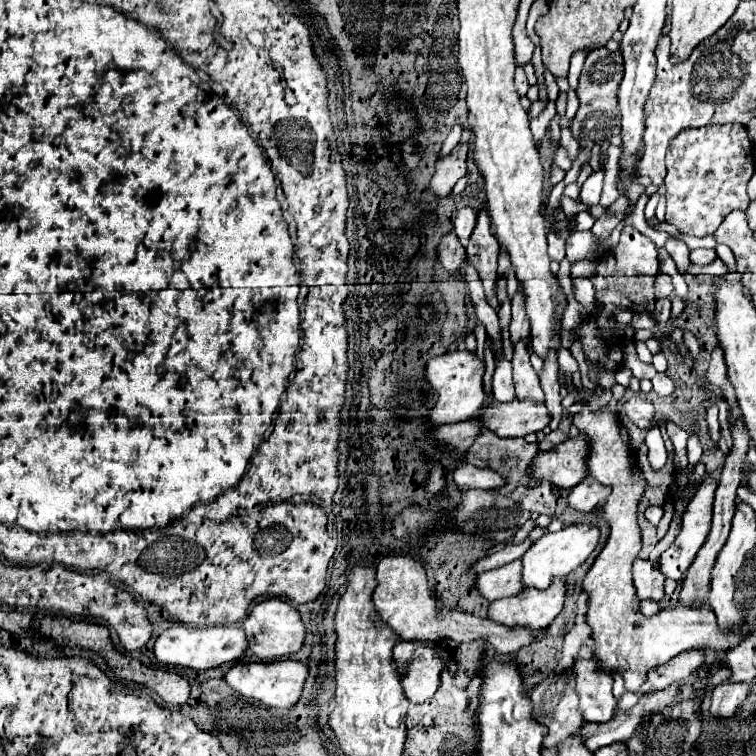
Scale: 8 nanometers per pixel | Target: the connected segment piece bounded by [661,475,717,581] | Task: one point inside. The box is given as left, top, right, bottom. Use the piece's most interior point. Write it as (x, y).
(675, 561)

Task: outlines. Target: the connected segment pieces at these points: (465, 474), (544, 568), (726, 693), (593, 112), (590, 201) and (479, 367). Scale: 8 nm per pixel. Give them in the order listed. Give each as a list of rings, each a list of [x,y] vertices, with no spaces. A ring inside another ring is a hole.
[[[469,463],[457,467],[453,477],[461,489],[499,489],[501,485],[505,485],[505,477],[501,477],[499,473],[491,469],[479,469]]]
[[[569,525],[557,533],[547,533],[521,557],[523,559],[523,587],[545,589],[551,577],[567,577],[575,567],[579,567],[599,543],[599,527],[593,525]]]
[[[723,683],[713,691],[711,697],[711,713],[715,717],[733,717],[739,705],[747,699],[751,691],[749,683]]]
[[[599,47],[593,53],[589,53],[589,59],[585,59],[585,67],[579,77],[579,89],[577,89],[577,97],[581,105],[571,125],[571,131],[581,143],[581,147],[595,147],[611,139],[613,135],[621,133],[621,113],[617,105],[617,89],[621,77],[623,77],[621,51],[611,53],[607,47]]]
[[[600,169],[593,172],[581,188],[581,201],[584,204],[595,206],[599,204],[604,182],[605,171]]]
[[[449,351],[445,355],[433,357],[427,363],[427,379],[429,379],[429,393],[437,395],[437,405],[431,411],[431,423],[433,425],[445,425],[445,423],[457,423],[467,421],[477,415],[477,411],[485,403],[485,391],[483,391],[483,373],[485,363],[477,357],[477,353],[471,351]]]

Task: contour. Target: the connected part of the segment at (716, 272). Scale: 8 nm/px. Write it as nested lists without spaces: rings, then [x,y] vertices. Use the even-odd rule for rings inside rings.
[[[715,259],[713,263],[709,263],[707,267],[703,267],[699,273],[707,273],[707,275],[711,275],[711,277],[719,277],[719,275],[723,275],[727,271],[727,265],[721,261],[721,259]]]

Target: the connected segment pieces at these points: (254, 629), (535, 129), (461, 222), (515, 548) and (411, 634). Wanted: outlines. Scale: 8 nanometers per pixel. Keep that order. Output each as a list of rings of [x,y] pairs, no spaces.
[[[267,599],[267,601],[257,603],[253,611],[249,613],[249,617],[243,621],[243,629],[249,639],[249,649],[259,659],[279,659],[279,657],[301,651],[305,643],[305,635],[307,635],[299,611],[291,603],[281,601],[281,599]]]
[[[548,101],[545,111],[531,121],[531,133],[534,141],[541,141],[541,139],[545,137],[545,133],[547,133],[547,129],[549,129],[549,123],[551,123],[551,119],[553,119],[555,115],[557,115],[555,101]]]
[[[463,207],[459,213],[457,213],[457,219],[454,220],[454,232],[457,233],[457,237],[463,241],[463,245],[467,245],[469,237],[471,237],[471,231],[477,223],[477,213],[469,207]]]
[[[526,538],[519,544],[507,544],[506,547],[490,556],[484,557],[475,563],[471,572],[480,574],[494,568],[501,567],[515,559],[520,558],[533,544],[529,538]]]
[[[389,555],[377,565],[377,589],[373,593],[373,603],[381,615],[381,621],[399,633],[405,641],[425,641],[437,643],[439,639],[449,639],[453,643],[485,641],[501,655],[513,655],[521,647],[537,643],[545,637],[545,629],[509,629],[507,625],[497,625],[489,619],[479,619],[475,615],[463,613],[457,607],[449,607],[439,599],[433,599],[429,581],[423,565],[411,555]]]

